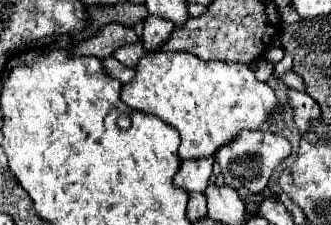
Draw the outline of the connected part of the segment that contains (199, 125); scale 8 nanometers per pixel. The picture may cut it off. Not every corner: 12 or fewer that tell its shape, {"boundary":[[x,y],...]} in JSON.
{"boundary":[[142,57],[122,101],[212,157],[278,107],[252,67]]}

